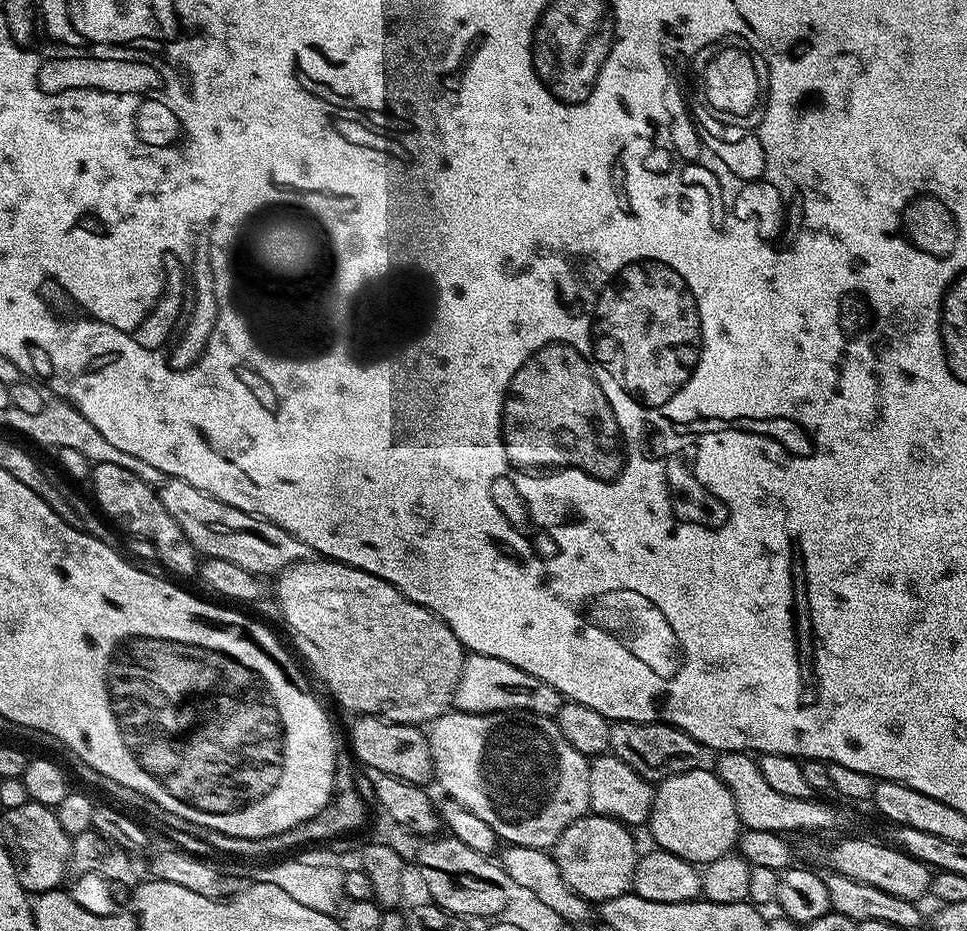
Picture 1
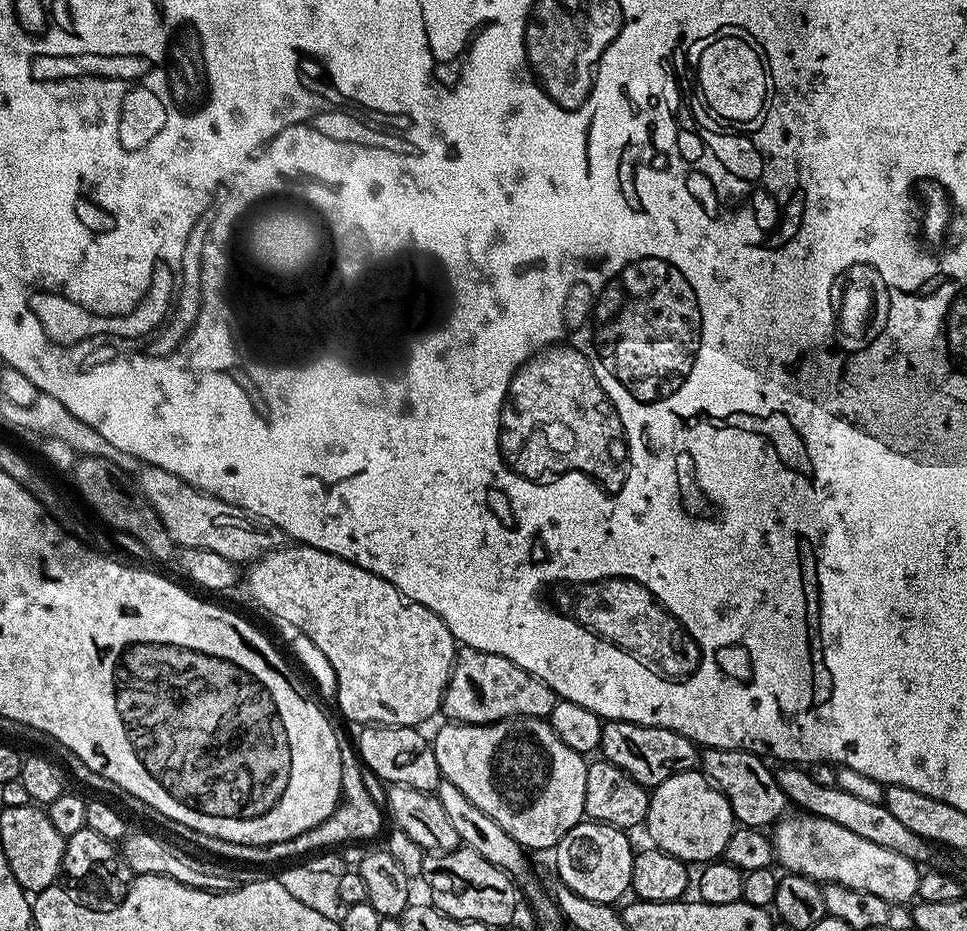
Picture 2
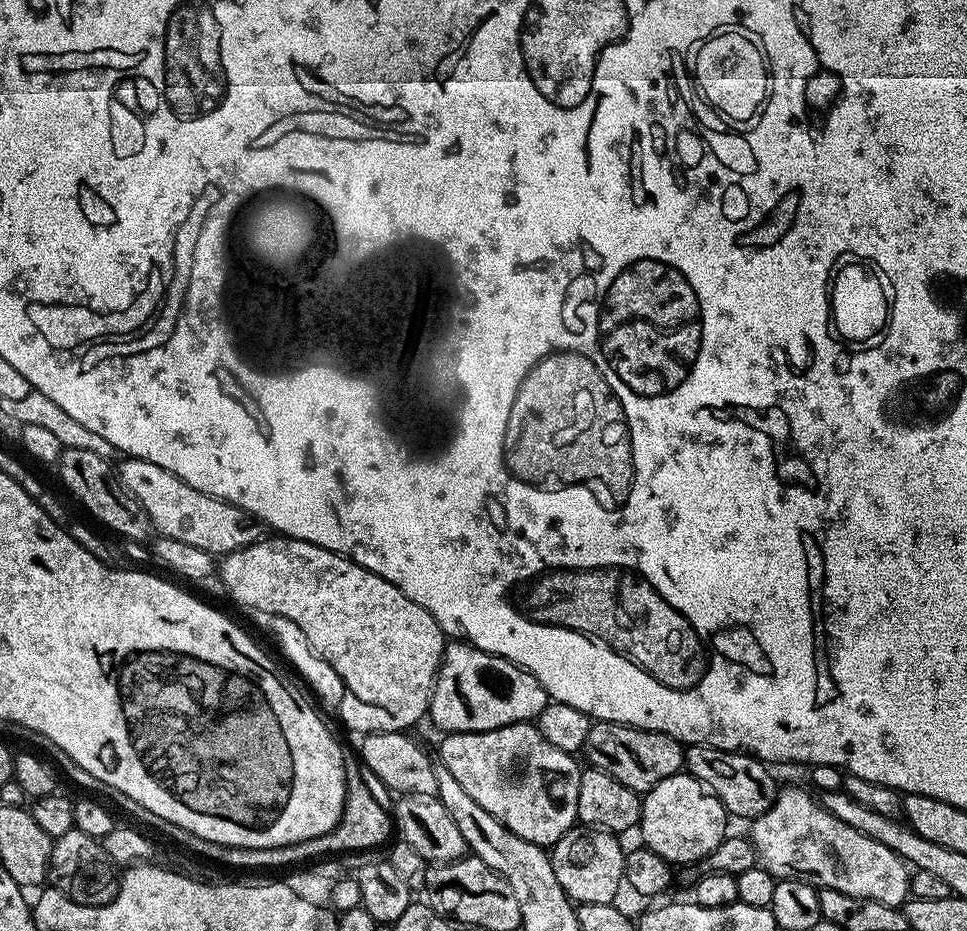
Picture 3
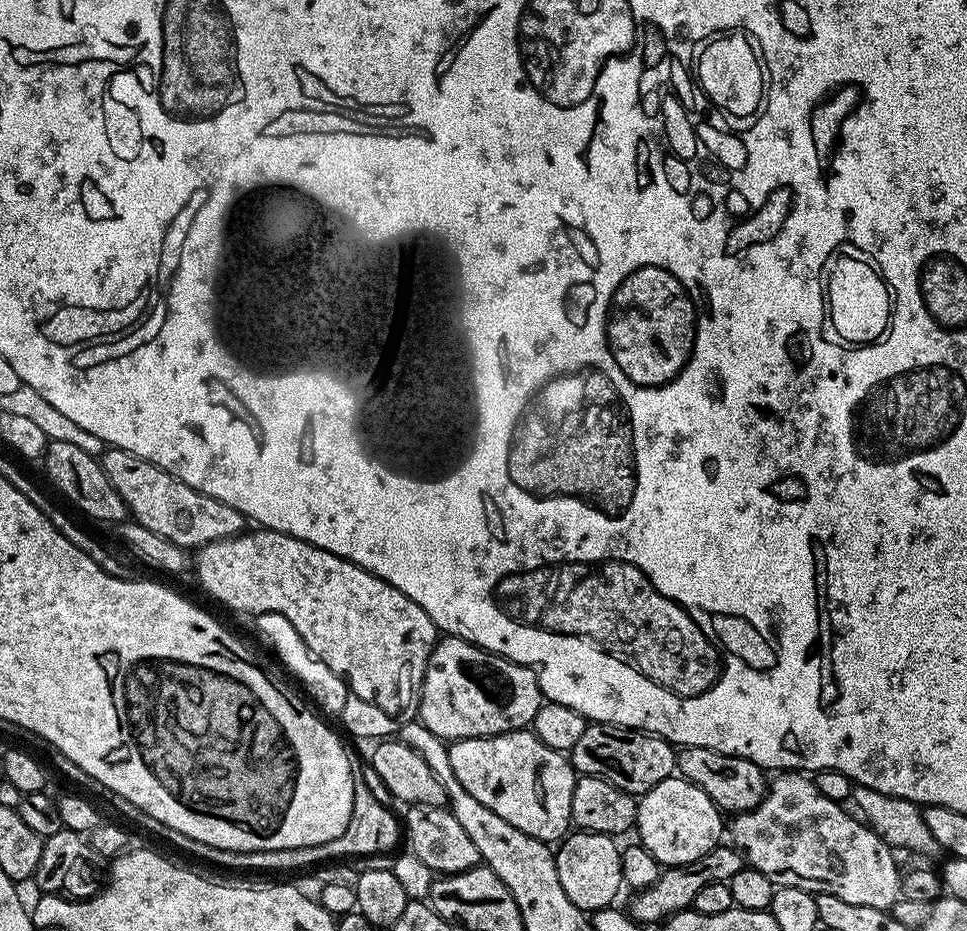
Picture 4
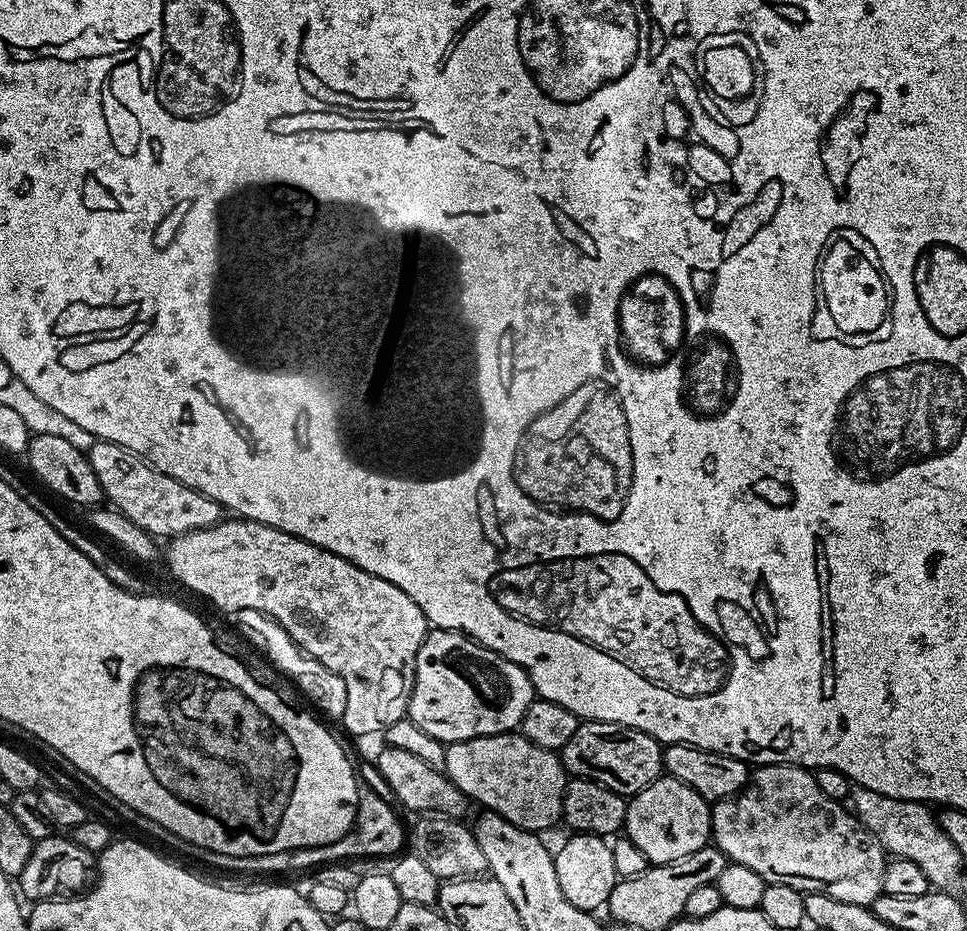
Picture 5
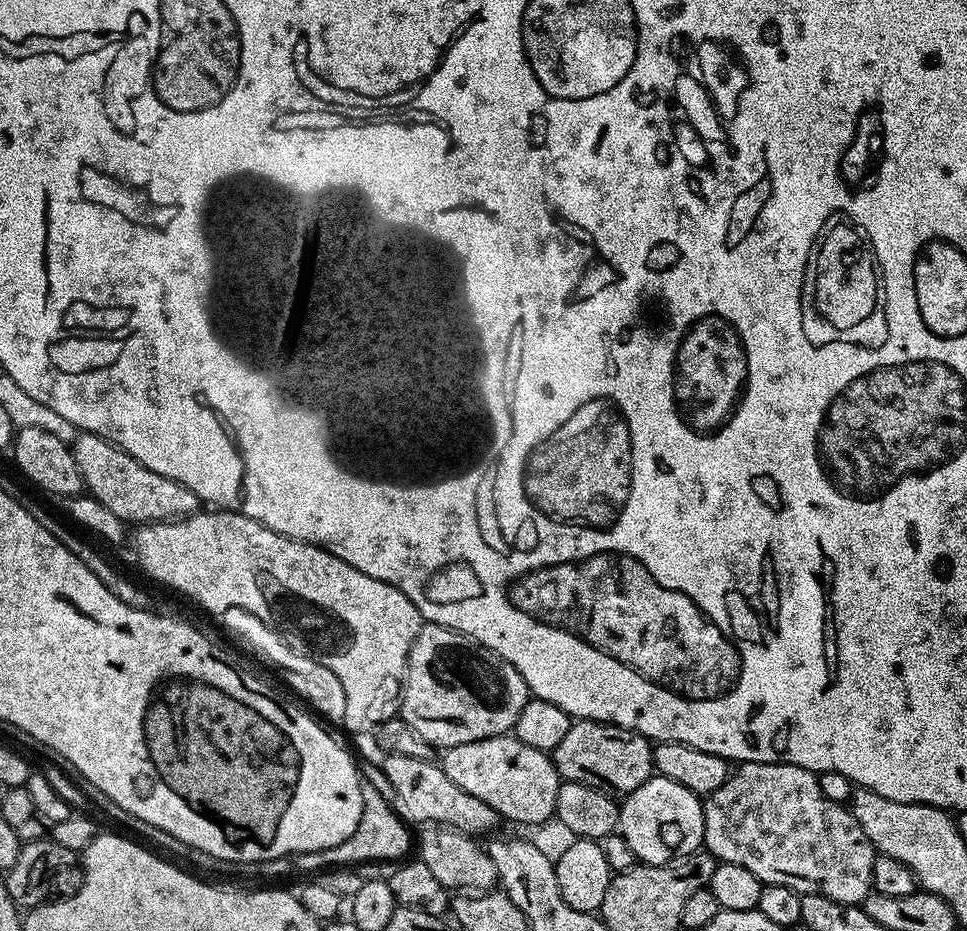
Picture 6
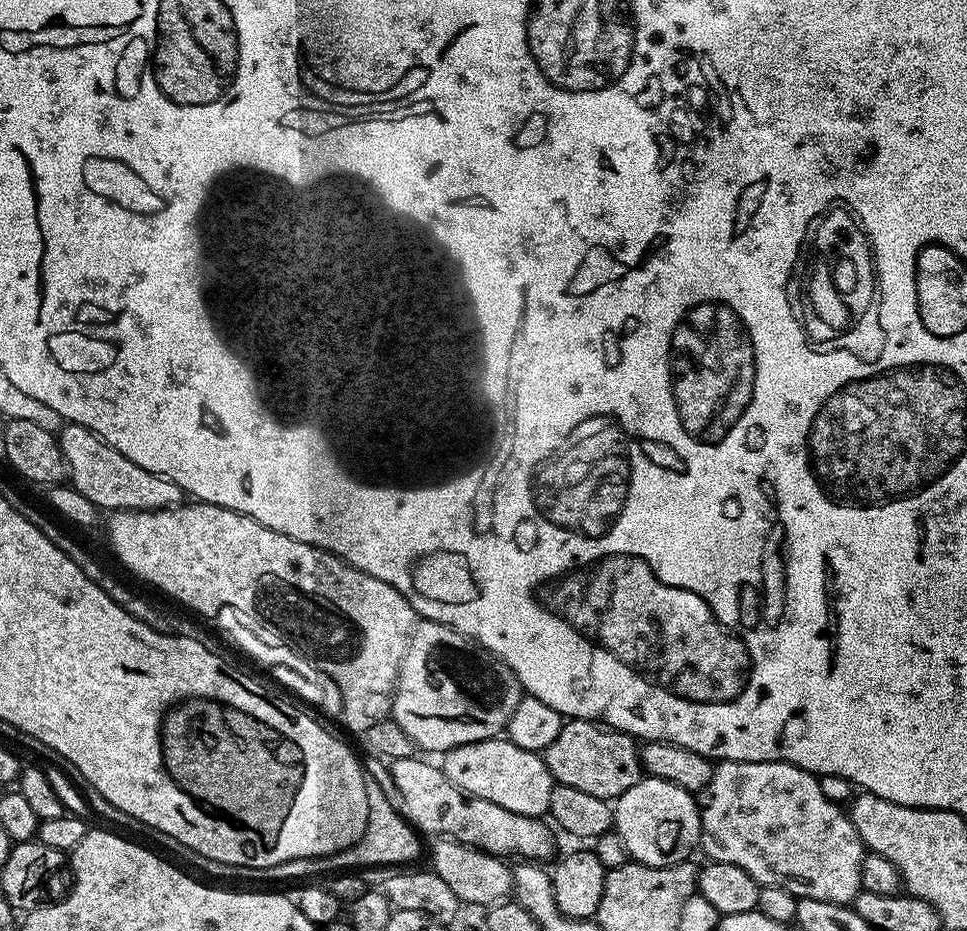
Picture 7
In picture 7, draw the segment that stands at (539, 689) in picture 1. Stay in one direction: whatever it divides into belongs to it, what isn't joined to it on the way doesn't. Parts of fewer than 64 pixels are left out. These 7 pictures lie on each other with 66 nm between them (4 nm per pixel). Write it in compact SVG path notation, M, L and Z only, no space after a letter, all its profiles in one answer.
M421 619L413 627L404 661L400 663L390 716L398 722L398 726L402 726L402 730L406 730L417 749L425 748L428 752L443 754L458 746L499 737L507 729L510 714L514 714L514 706L518 706L521 695L518 678L499 658L445 624Z

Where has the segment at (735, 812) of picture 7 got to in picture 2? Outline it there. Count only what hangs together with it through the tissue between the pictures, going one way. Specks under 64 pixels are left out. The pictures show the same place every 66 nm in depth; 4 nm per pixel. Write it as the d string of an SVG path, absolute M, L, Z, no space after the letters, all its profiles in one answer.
M795 815L777 820L770 832L775 863L781 864L785 873L805 876L821 885L841 884L850 886L850 890L866 890L866 894L878 894L878 898L895 904L907 905L917 899L921 869L910 858L902 858L902 854L894 854L886 846L877 846L846 830L846 826L838 826L838 822Z

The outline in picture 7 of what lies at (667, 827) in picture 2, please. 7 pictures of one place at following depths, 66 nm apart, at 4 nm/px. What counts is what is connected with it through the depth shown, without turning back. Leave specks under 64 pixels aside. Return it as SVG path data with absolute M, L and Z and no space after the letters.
M645 775L626 794L617 796L614 801L614 830L622 838L629 857L635 863L646 866L670 866L682 864L689 859L692 851L700 844L700 810L695 795L657 776Z

